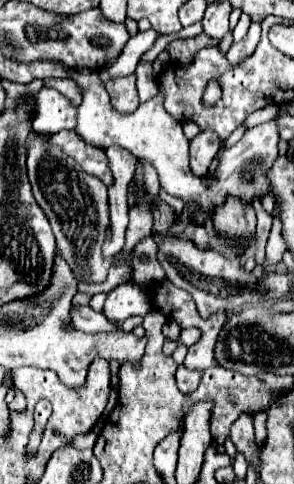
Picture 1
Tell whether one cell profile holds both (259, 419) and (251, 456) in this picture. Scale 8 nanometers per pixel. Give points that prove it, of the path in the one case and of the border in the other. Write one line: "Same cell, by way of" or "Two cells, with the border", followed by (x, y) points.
Two cells, with the border (252, 414), (255, 441), (259, 447)

